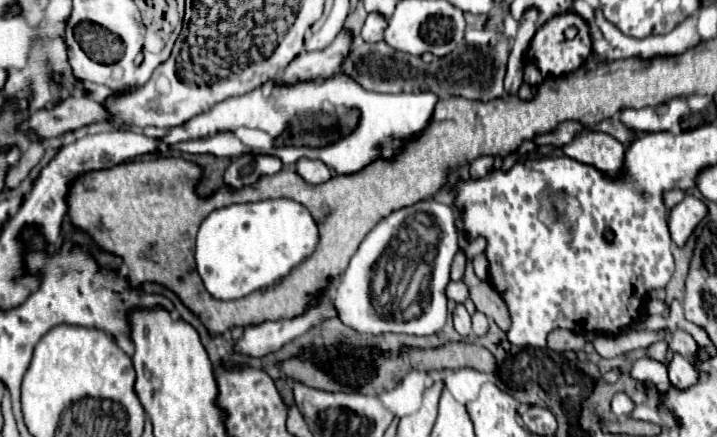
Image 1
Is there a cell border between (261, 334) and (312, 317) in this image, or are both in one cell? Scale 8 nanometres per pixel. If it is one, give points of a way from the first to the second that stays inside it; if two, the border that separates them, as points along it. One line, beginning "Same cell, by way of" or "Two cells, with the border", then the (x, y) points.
Same cell, by way of (272, 340)

